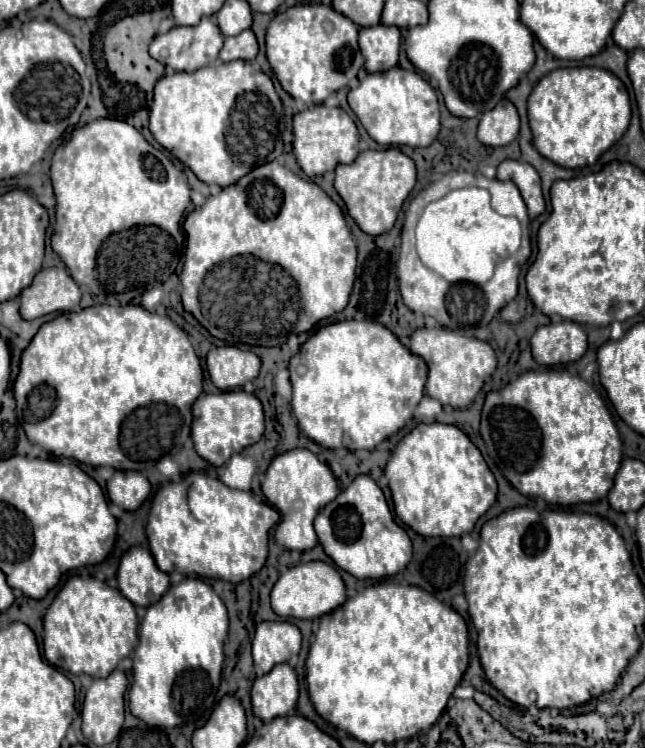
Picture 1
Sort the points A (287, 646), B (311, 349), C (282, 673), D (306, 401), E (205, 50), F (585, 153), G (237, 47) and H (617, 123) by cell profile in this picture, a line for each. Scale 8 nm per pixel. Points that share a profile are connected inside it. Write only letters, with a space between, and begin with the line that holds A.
A
B D
C
E
F H
G

